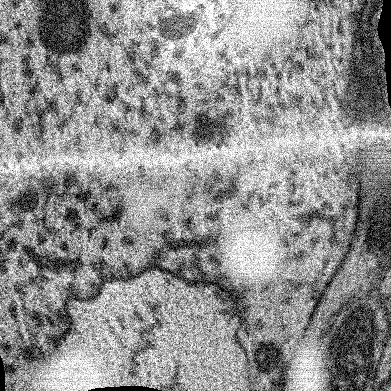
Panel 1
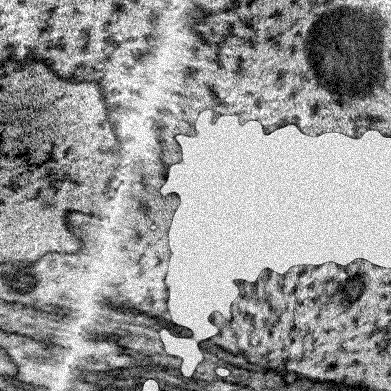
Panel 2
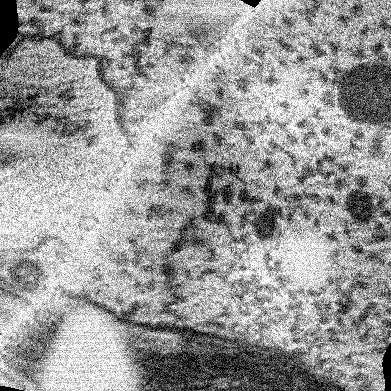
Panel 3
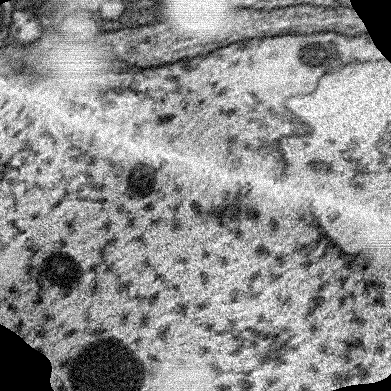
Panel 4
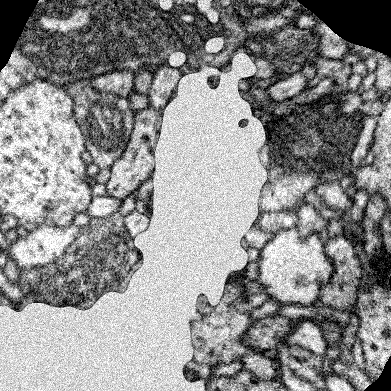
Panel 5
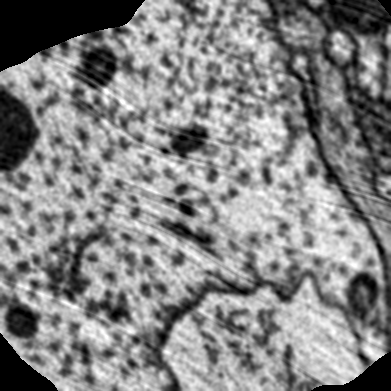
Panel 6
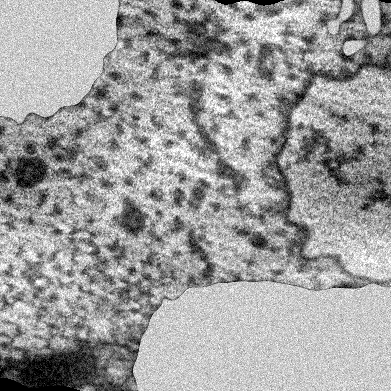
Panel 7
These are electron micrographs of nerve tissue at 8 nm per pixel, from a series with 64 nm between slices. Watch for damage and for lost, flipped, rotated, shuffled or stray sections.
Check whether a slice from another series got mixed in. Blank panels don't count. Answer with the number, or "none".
5

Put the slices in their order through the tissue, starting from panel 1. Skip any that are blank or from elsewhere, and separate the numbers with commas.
1, 3, 7, 6, 4, 2

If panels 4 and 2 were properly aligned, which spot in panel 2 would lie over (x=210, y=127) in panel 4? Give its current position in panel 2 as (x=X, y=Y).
(x=162, y=231)

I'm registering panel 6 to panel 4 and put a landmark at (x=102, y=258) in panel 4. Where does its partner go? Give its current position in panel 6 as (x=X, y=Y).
(x=108, y=116)

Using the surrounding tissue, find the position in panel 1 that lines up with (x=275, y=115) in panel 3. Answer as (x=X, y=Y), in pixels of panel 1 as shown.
(x=109, y=139)

